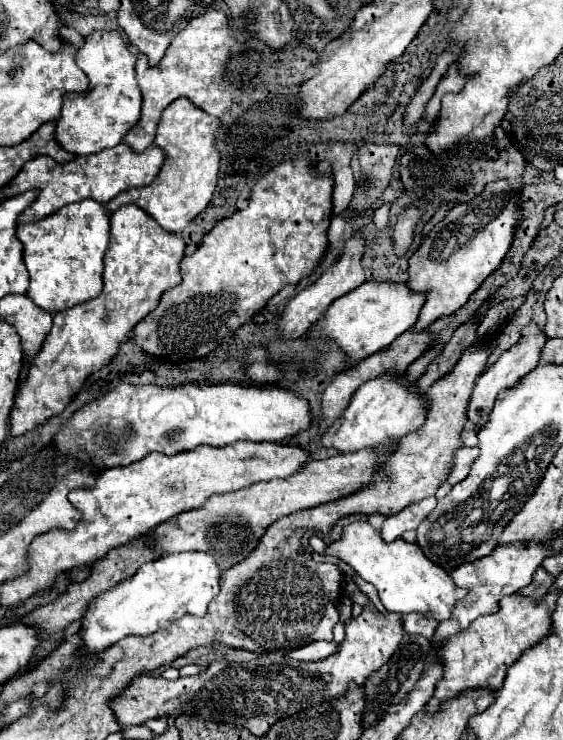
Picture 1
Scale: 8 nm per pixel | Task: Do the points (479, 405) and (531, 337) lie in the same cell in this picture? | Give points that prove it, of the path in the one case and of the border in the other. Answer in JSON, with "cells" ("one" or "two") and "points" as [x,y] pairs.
{"cells":"one","points":[[504,368]]}

